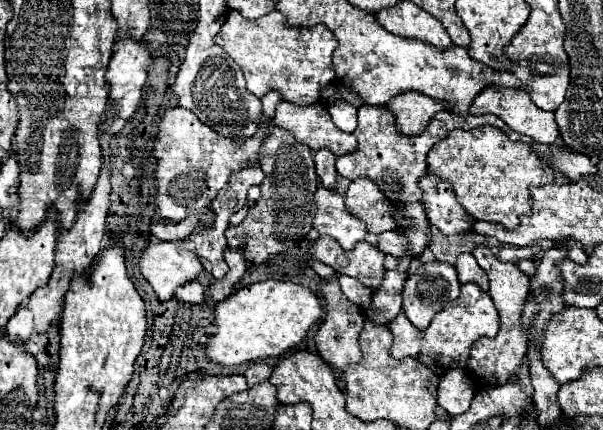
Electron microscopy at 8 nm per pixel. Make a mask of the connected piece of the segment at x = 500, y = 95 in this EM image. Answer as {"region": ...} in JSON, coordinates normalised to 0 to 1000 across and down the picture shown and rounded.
{"region":[[[801,207],[791,226],[788,226],[788,240],[784,240],[784,267],[801,267],[801,263],[818,263],[824,267],[828,277],[834,277],[847,300],[854,300],[857,309],[871,309],[877,319],[884,319],[887,328],[894,333],[907,333],[914,337],[924,314],[927,314],[927,300],[924,300],[924,286],[920,286],[920,267],[910,263],[910,258],[900,258],[894,253],[891,244],[884,244],[881,226],[867,212],[867,207]]]}

